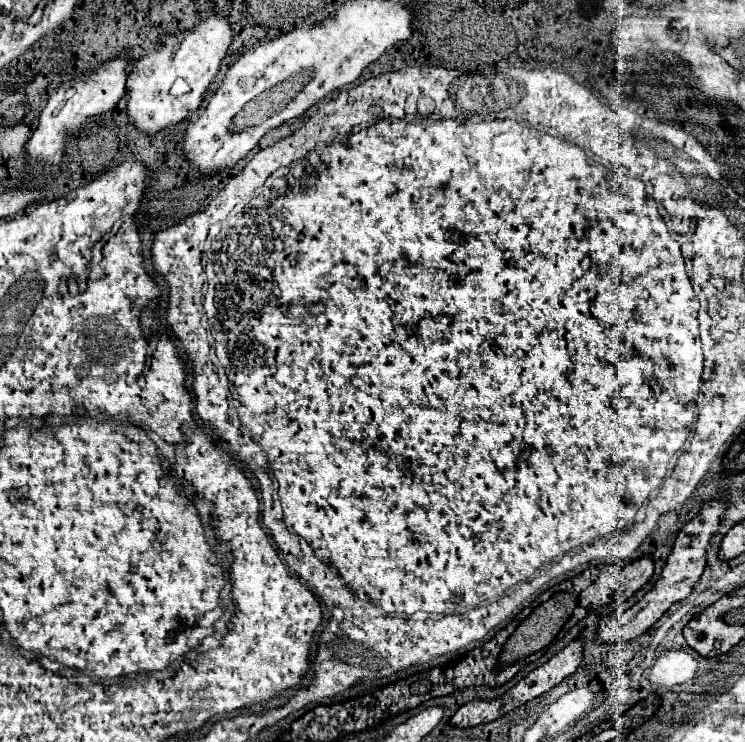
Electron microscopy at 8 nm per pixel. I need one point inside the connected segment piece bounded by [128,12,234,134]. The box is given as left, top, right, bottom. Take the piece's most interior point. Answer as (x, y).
(167, 84)

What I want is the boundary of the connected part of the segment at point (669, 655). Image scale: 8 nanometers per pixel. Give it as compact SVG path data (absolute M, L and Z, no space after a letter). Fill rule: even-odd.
M684 650L664 652L652 666L648 680L658 686L672 688L694 678L698 662Z

